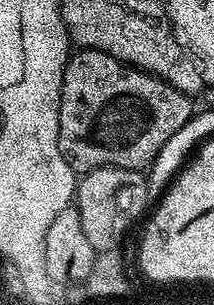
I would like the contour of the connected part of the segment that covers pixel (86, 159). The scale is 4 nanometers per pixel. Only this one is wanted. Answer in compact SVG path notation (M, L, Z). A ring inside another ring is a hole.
M80 48L75 52L68 56L61 83L59 146L66 164L80 174L97 167L146 170L155 162L161 147L165 147L165 143L169 143L169 139L173 139L173 135L177 135L177 131L189 123L193 116L192 98L154 73L126 65L105 51Z

